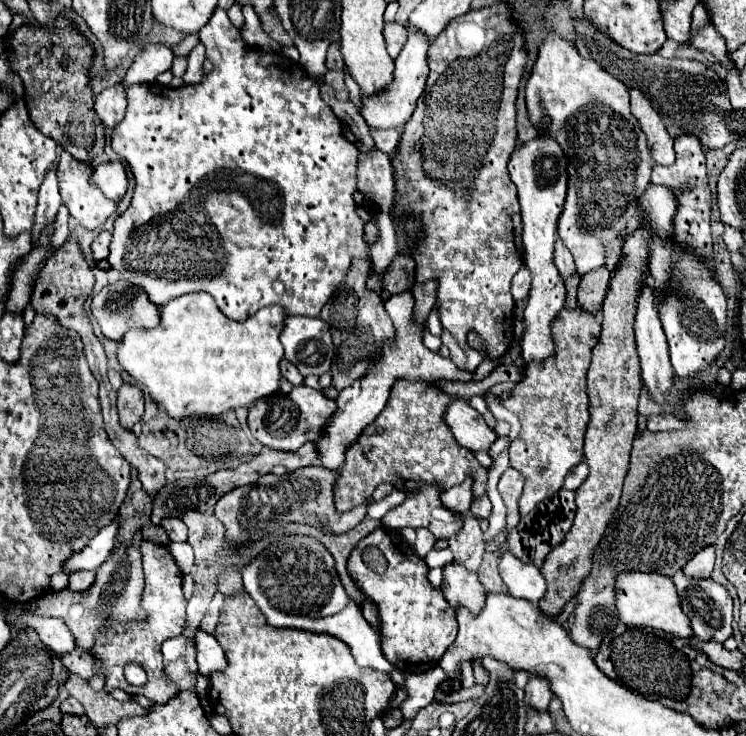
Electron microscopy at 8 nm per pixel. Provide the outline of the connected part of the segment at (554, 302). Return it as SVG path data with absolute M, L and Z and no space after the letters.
M534 138L526 142L520 150L514 150L508 162L508 172L512 182L518 186L518 200L522 206L524 222L524 262L532 272L532 288L528 308L524 310L526 334L522 338L524 362L544 360L554 355L554 340L550 324L556 314L564 308L566 288L564 280L554 264L554 242L558 240L558 216L562 214L568 188L568 160L562 154L562 146L552 138Z

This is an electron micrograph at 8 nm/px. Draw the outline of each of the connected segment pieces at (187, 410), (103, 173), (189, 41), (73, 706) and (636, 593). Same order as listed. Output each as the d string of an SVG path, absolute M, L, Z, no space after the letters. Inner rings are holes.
M192 292L170 300L162 306L162 322L156 328L134 328L124 334L118 348L118 360L128 370L138 384L150 390L150 396L158 406L168 410L172 418L182 418L190 414L220 416L226 410L238 406L252 406L256 400L270 396L278 390L280 382L280 360L284 358L284 348L278 340L284 324L282 306L266 306L244 322L230 320L216 308L214 300L206 292Z
M120 160L116 162L106 162L96 166L92 182L100 186L100 190L114 202L120 202L128 190L128 176L126 168Z
M188 34L188 36L173 49L173 53L175 56L188 56L196 44L198 44L198 36L196 36L196 34Z
M66 698L66 700L62 702L60 710L62 710L62 714L84 714L82 704L80 704L78 700L74 700L74 698Z
M626 572L620 574L616 580L616 608L620 614L620 620L626 626L648 626L662 632L668 632L676 638L694 638L694 632L690 628L688 616L680 608L678 592L674 588L672 578L662 576L658 572Z

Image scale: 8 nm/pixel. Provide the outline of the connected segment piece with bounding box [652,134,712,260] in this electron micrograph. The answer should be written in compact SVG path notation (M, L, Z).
M682 134L676 138L676 162L672 166L654 166L652 168L652 182L654 184L668 184L678 192L678 214L674 224L676 240L710 260L712 254L712 236L710 236L710 188L706 178L706 156L702 152L702 144L694 134Z

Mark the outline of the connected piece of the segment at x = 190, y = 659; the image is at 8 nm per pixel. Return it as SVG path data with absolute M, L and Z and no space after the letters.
M178 636L178 638L170 638L162 644L162 654L164 660L178 660L184 658L188 670L192 670L194 674L198 674L198 664L196 664L196 644L194 640L190 642L186 636Z

